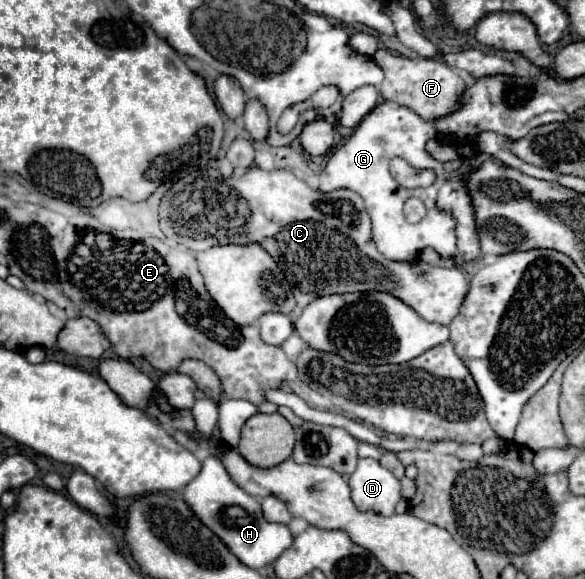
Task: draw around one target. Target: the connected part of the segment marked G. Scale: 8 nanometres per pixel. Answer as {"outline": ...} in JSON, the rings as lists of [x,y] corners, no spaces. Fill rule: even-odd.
{"outline":[[[384,101],[380,105],[376,105],[366,117],[364,121],[358,125],[356,133],[352,133],[352,137],[340,147],[336,149],[324,171],[322,171],[322,179],[320,179],[320,189],[322,191],[336,191],[338,187],[344,189],[352,189],[356,191],[366,205],[366,211],[372,219],[372,239],[378,247],[378,251],[392,261],[416,261],[424,247],[434,245],[434,249],[444,255],[456,255],[456,219],[452,219],[450,213],[440,211],[436,207],[436,195],[438,195],[438,185],[446,179],[446,171],[444,165],[438,161],[438,167],[434,167],[438,181],[426,189],[406,189],[400,187],[394,177],[388,171],[388,163],[392,159],[392,153],[400,153],[400,135],[436,135],[436,127],[432,127],[432,123],[420,119],[420,115],[416,115],[412,109],[398,105],[394,101]],[[410,197],[418,197],[424,201],[426,205],[426,217],[418,223],[408,223],[402,207],[406,203],[406,199]]]}

